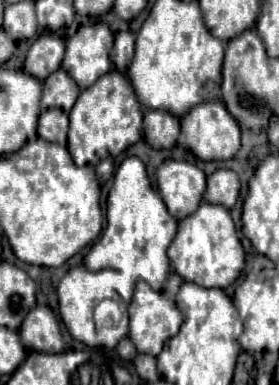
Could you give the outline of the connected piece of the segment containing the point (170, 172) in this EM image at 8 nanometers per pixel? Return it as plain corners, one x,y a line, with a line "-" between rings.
164,160
156,172
160,196
176,220
190,216
206,192
206,174
184,160

